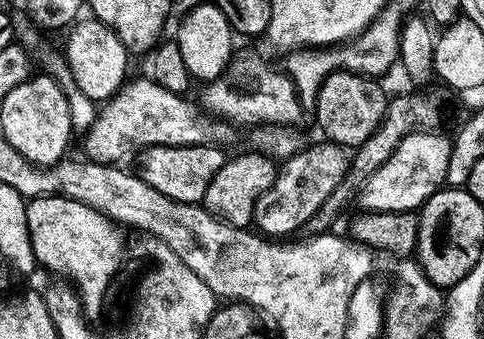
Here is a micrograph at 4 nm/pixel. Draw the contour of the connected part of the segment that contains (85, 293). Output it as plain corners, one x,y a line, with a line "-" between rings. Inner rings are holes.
56,195
33,197
26,206
26,225
35,261
50,272
59,272
59,277
72,281
87,317
100,315
102,299
122,256
119,225
87,204

